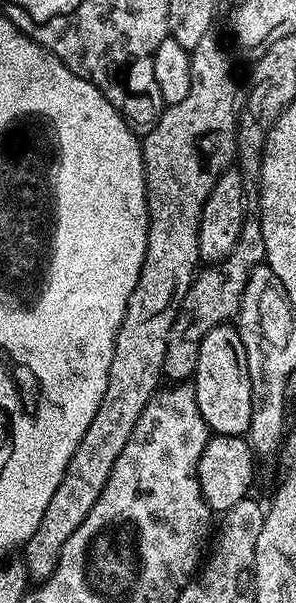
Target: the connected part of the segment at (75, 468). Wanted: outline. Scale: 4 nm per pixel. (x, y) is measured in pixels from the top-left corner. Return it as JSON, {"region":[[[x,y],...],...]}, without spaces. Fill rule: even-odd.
{"region":[[[215,32],[202,35],[200,42],[190,50],[190,91],[186,94],[186,99],[182,99],[182,103],[174,103],[167,106],[162,116],[158,119],[158,123],[147,130],[142,137],[144,197],[148,200],[148,242],[146,243],[146,255],[142,263],[142,271],[138,275],[138,283],[126,303],[126,315],[122,319],[120,330],[116,336],[114,359],[110,359],[110,375],[106,383],[106,395],[102,395],[102,403],[98,403],[98,411],[94,411],[94,420],[90,422],[90,427],[86,427],[86,435],[82,435],[82,443],[78,443],[78,448],[74,451],[74,455],[70,455],[70,464],[66,466],[66,475],[62,475],[62,483],[58,483],[58,491],[54,491],[54,496],[51,497],[49,505],[46,506],[46,511],[42,511],[42,520],[38,522],[38,531],[34,531],[34,535],[30,535],[28,542],[22,547],[22,560],[26,568],[28,568],[29,578],[36,583],[50,579],[50,575],[58,567],[58,559],[62,555],[62,547],[66,547],[66,539],[70,539],[70,535],[74,535],[74,531],[78,531],[78,527],[82,527],[82,519],[86,519],[86,515],[90,515],[90,507],[94,507],[94,503],[98,503],[98,495],[102,495],[102,487],[106,487],[106,479],[110,479],[110,471],[114,467],[114,463],[118,463],[118,455],[122,455],[122,447],[126,447],[126,439],[130,439],[130,431],[134,431],[134,423],[138,423],[138,415],[142,415],[146,403],[150,403],[157,396],[158,390],[161,388],[160,381],[162,382],[162,374],[164,372],[168,336],[172,330],[176,312],[181,307],[182,295],[187,293],[188,286],[192,284],[192,279],[196,276],[198,266],[201,264],[200,252],[198,251],[198,227],[202,223],[202,207],[206,207],[206,199],[210,195],[210,191],[214,189],[214,183],[218,183],[218,179],[226,170],[233,168],[236,159],[236,123],[238,120],[236,73],[232,70],[232,61],[228,58],[228,53],[224,50],[223,43],[216,36]]]}

